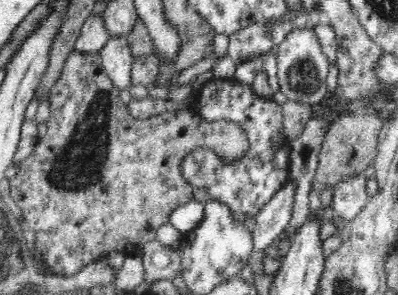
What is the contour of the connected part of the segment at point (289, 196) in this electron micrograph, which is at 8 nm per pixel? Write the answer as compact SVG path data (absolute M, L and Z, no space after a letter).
M290 179L254 216L251 226L253 251L249 256L249 265L253 272L262 274L264 268L264 250L276 240L283 238L290 222L295 201L296 187Z

